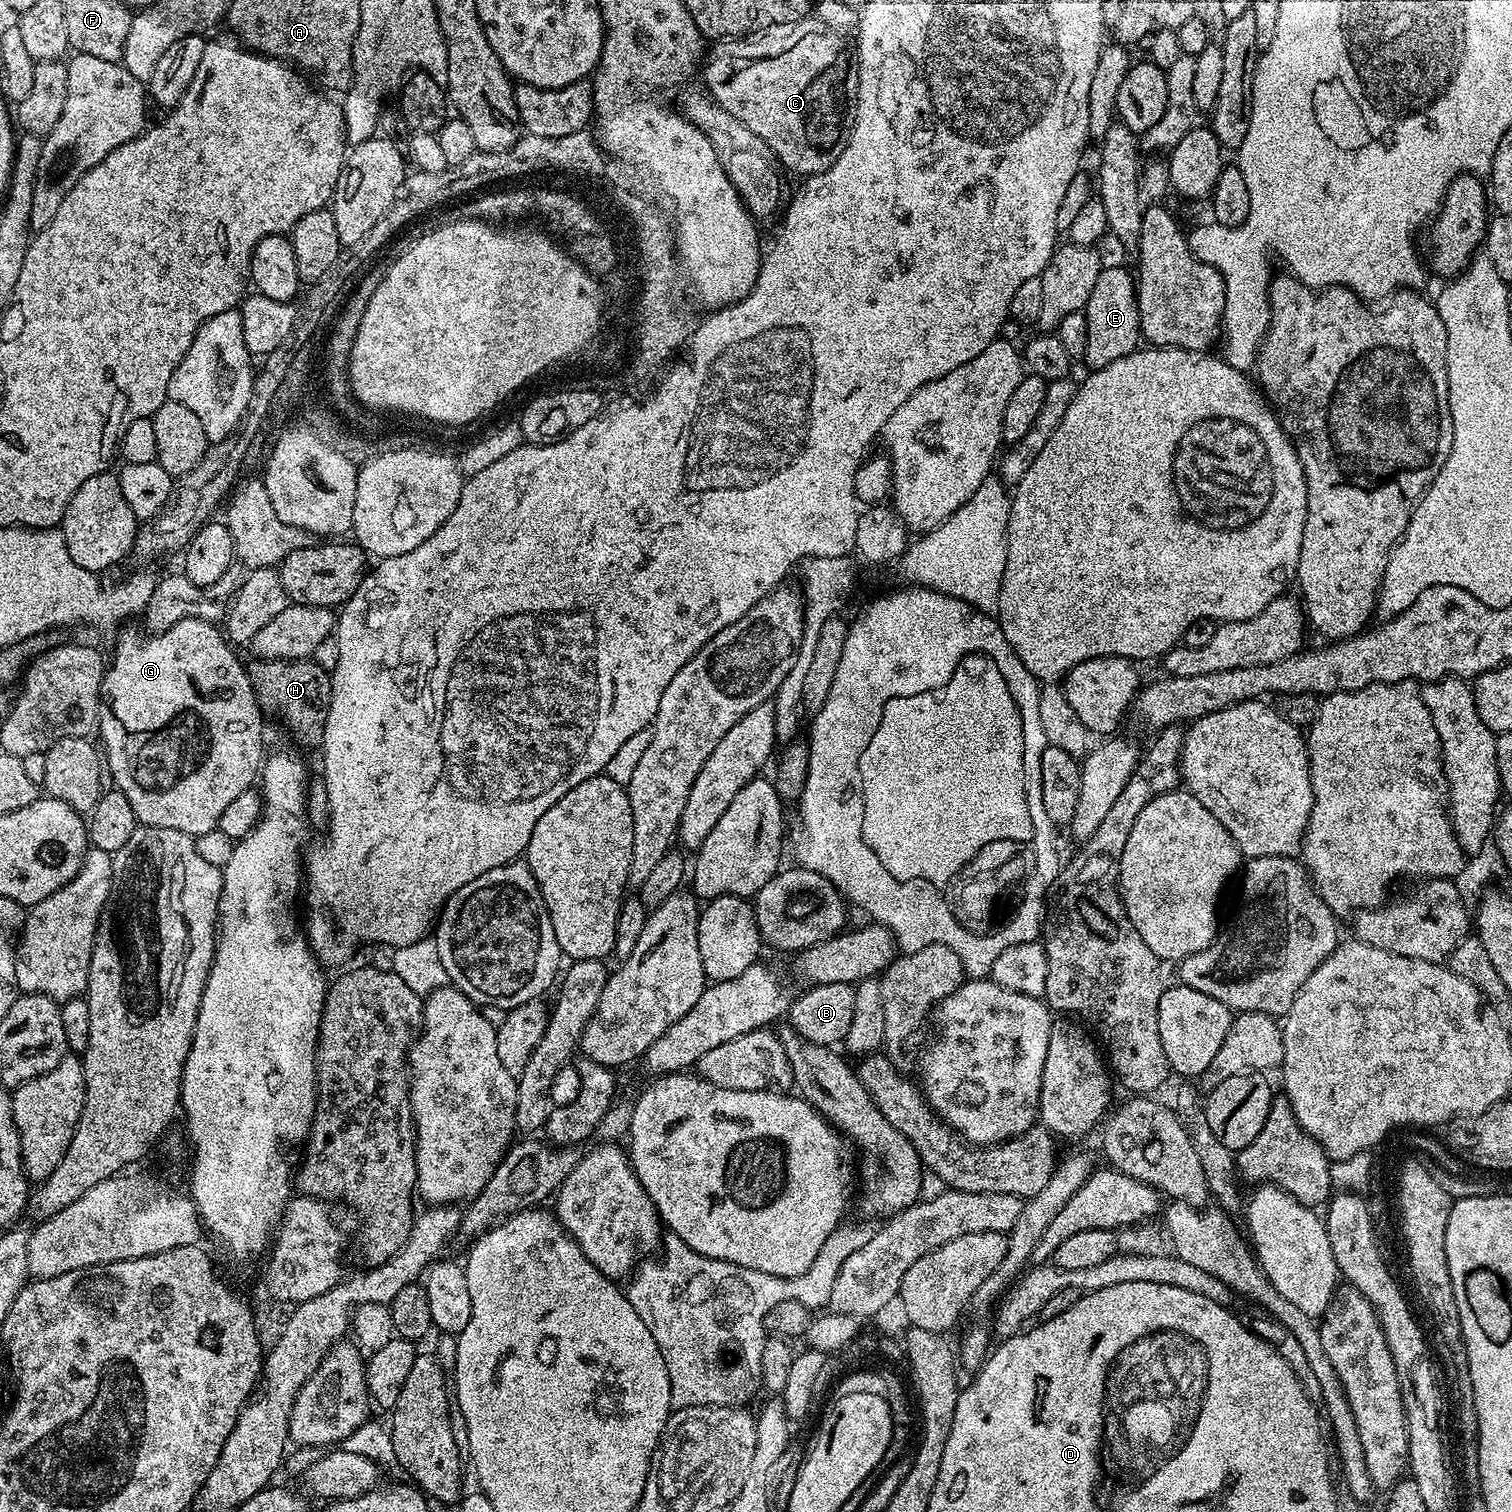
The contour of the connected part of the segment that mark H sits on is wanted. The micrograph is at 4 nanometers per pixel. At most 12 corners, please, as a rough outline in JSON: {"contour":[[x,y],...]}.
{"contour":[[253,659],[256,700],[304,748],[324,743],[330,672]]}

